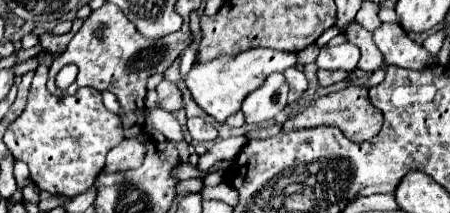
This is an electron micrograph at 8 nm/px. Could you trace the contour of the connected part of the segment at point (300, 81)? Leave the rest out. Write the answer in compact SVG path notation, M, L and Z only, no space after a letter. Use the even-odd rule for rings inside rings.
M288 68L288 70L284 70L282 74L286 76L286 82L288 82L288 86L290 86L288 102L292 104L292 102L296 102L296 100L304 94L304 90L308 88L308 80L306 80L306 76L304 76L298 68Z

